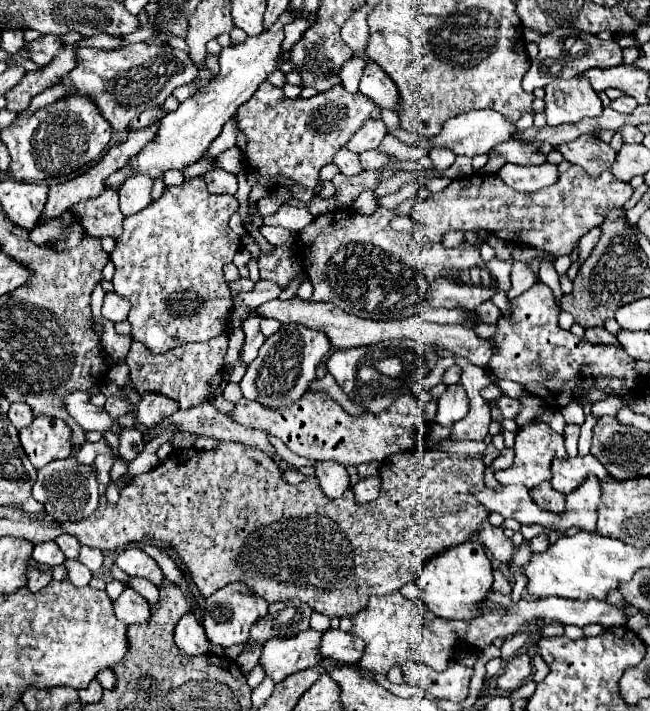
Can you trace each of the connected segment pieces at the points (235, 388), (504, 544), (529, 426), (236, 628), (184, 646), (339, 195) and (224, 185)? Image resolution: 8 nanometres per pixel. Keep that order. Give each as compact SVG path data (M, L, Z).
M228 382L222 396L229 402L237 403L242 398L242 392L238 383Z
M489 522L483 524L483 530L479 532L479 542L491 550L491 554L503 562L503 564L509 564L513 560L513 554L515 554L515 544L511 542L511 538L507 538L503 534L503 528L495 528L491 526Z
M531 420L523 426L519 426L519 432L515 436L515 462L513 466L505 468L505 470L495 470L495 478L501 484L521 484L527 488L537 486L543 480L549 480L551 476L551 462L553 458L565 458L565 446L563 446L563 436L555 430L551 430L549 424L539 422L539 420Z
M233 582L229 586L223 586L209 598L205 598L203 606L203 618L205 618L205 632L207 638L221 646L233 646L233 644L245 644L249 638L249 628L261 620L267 614L267 602L253 594L245 584Z
M183 614L175 626L175 644L185 654L209 654L209 642L193 614Z
M361 172L357 176L343 176L337 174L333 176L333 186L335 186L335 200L339 204L339 209L351 207L353 200L365 190L377 188L377 176L379 172Z
M215 168L207 172L203 178L211 194L235 194L237 192L237 176L223 168Z

